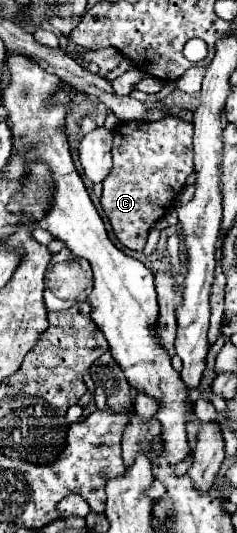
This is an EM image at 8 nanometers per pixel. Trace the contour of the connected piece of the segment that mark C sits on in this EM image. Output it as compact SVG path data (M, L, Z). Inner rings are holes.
M173 117L161 121L119 121L113 129L111 155L113 155L113 169L109 177L103 179L101 205L111 221L117 239L133 251L143 251L147 241L147 231L155 225L157 219L161 219L167 213L169 207L173 207L173 201L183 189L185 179L193 173L191 123Z

